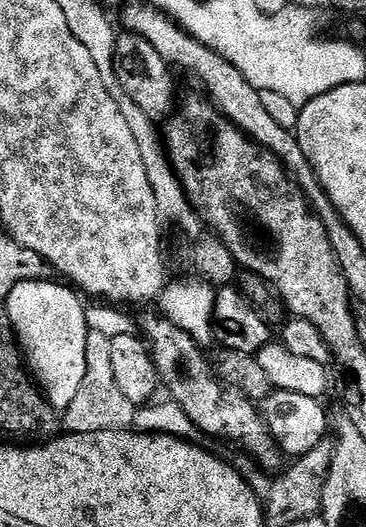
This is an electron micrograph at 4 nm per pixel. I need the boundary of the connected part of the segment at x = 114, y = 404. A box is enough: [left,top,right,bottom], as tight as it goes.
[61,331,136,434]

